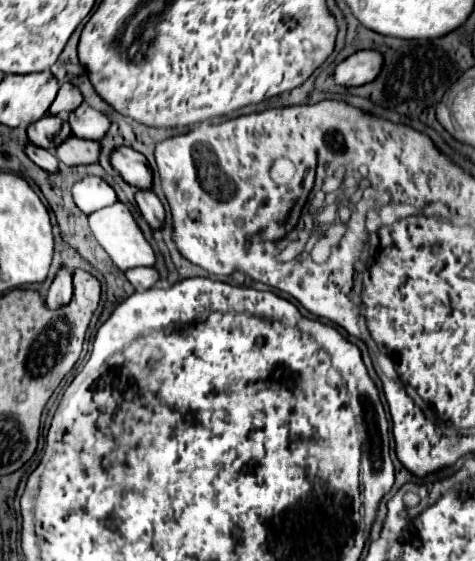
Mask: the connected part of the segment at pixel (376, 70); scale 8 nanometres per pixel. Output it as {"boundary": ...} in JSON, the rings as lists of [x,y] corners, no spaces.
{"boundary":[[[360,50],[346,58],[334,70],[336,84],[344,86],[360,86],[372,82],[376,74],[380,74],[380,66],[384,66],[384,58],[376,50]]]}

